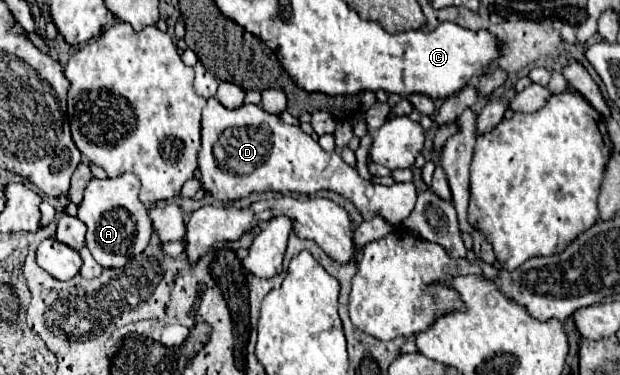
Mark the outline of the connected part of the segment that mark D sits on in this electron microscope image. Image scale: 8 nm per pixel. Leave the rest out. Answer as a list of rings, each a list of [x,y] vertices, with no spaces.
[[[208,99],[208,105],[202,113],[202,149],[198,153],[198,169],[200,169],[200,185],[206,193],[210,193],[216,201],[230,203],[242,197],[248,197],[250,193],[304,193],[310,195],[310,191],[330,189],[346,199],[350,199],[362,213],[364,219],[372,219],[374,215],[382,215],[392,225],[400,225],[414,209],[416,205],[416,187],[414,183],[394,183],[390,187],[386,185],[374,185],[366,179],[362,179],[356,169],[352,169],[348,163],[342,161],[338,153],[326,153],[310,135],[306,135],[300,127],[284,123],[278,115],[264,113],[258,105],[242,105],[238,109],[226,109],[216,99]]]

